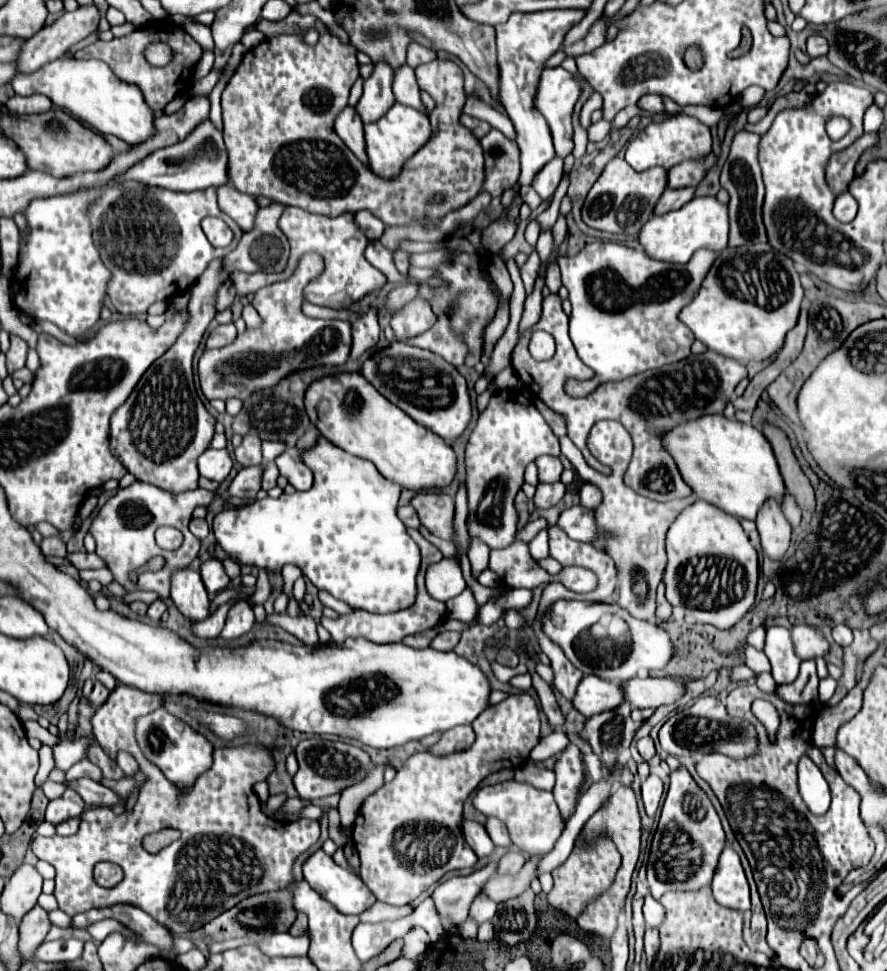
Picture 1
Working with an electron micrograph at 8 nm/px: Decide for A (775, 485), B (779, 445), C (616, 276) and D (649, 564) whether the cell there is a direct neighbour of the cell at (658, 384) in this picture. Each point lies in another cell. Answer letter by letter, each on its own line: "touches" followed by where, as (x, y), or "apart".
A: touches (671, 453)
B: apart
C: touches (633, 375)
D: touches (651, 498)

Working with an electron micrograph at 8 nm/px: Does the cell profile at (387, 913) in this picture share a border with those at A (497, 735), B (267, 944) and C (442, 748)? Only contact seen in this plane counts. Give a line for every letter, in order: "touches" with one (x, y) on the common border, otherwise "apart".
A: touches (392, 904)
B: apart
C: apart

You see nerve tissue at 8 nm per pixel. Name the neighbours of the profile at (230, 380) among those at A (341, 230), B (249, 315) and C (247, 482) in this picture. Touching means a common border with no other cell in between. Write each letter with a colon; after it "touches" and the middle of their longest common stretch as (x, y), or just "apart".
A: touches (293, 271)
B: touches (257, 314)
C: apart

